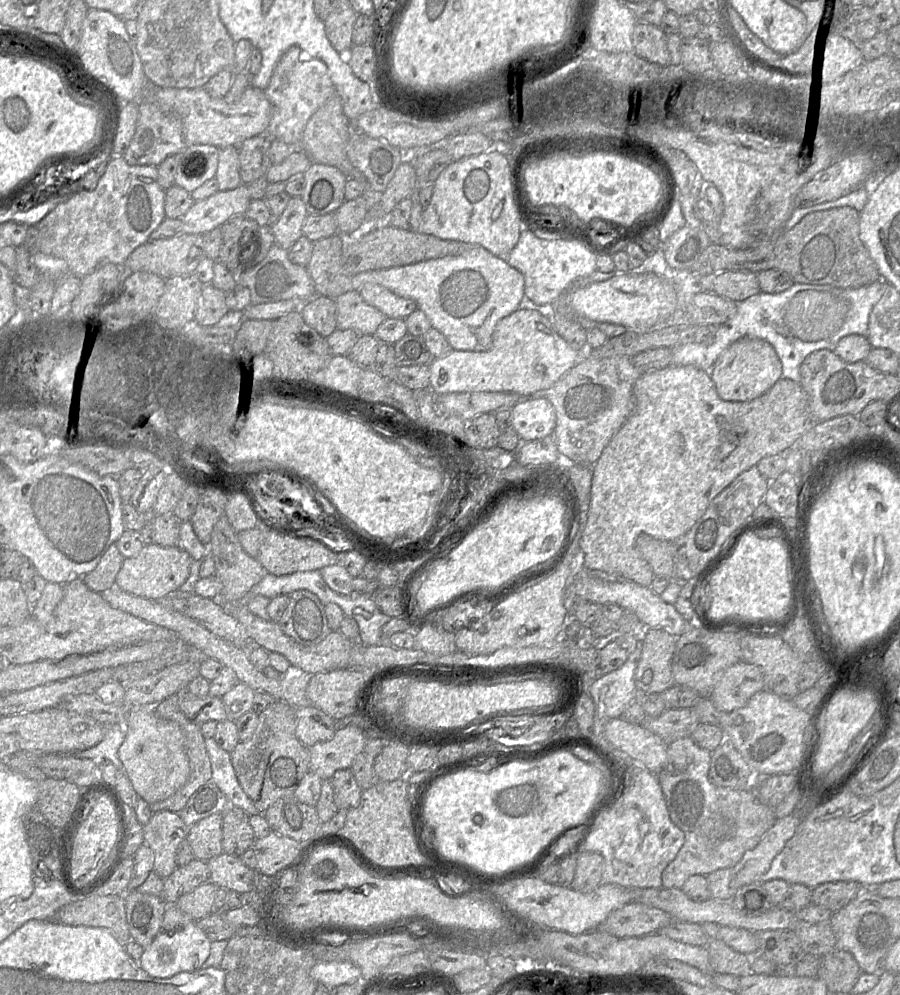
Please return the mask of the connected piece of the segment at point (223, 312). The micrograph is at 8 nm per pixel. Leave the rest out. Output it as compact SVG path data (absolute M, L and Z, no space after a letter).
M211 284L203 285L193 319L202 326L214 326L228 320L225 293Z

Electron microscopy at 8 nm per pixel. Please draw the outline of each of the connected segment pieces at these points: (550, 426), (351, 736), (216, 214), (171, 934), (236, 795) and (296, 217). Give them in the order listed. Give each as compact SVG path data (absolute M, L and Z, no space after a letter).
M522 399L511 410L512 427L522 442L553 435L556 413L553 405L547 399Z
M357 726L337 729L331 739L309 748L309 771L321 780L331 780L340 769L350 768L367 742L365 732Z
M240 184L231 190L218 190L192 206L182 216L182 233L204 235L219 228L230 218L244 215L251 201L247 186Z
M166 903L161 929L152 943L144 948L139 966L151 977L170 978L180 972L192 972L203 968L210 954L211 941L196 925L196 921L184 914L175 903Z
M204 738L204 742L212 768L211 780L226 796L230 806L238 807L250 816L258 814L253 801L244 792L237 779L230 753L219 747L213 738Z
M291 197L278 220L269 224L274 235L274 244L288 250L303 236L302 227L307 215L301 197Z

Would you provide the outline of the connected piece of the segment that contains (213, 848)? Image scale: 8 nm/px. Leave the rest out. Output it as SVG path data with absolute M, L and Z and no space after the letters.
M215 813L206 817L187 830L187 841L196 859L208 861L223 853L223 814Z

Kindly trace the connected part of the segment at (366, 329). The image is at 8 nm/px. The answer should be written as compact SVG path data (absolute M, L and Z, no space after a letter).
M350 289L335 298L337 329L353 330L359 335L374 335L386 319L375 307L366 303L358 291Z

